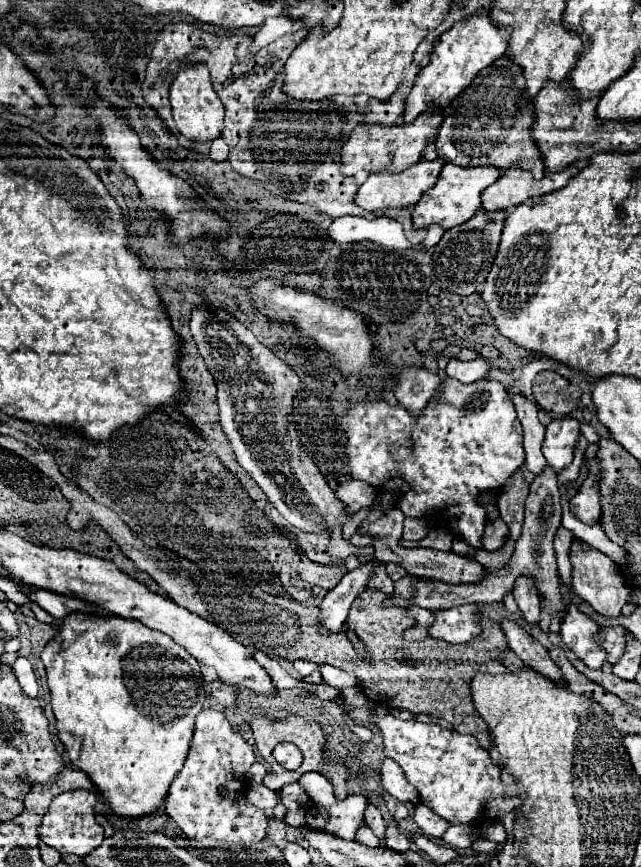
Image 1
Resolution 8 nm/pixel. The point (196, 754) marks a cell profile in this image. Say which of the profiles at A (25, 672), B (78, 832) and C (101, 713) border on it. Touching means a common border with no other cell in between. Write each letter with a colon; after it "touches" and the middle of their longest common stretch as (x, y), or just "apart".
A: apart
B: apart
C: touches (185, 757)

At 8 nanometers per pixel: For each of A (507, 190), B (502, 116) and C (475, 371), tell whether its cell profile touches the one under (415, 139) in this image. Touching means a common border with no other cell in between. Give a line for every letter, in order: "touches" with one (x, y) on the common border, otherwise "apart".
A: apart
B: touches (440, 125)
C: apart

